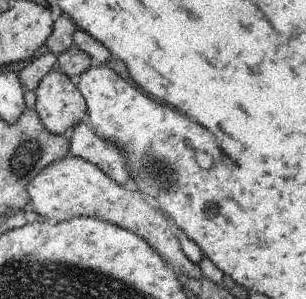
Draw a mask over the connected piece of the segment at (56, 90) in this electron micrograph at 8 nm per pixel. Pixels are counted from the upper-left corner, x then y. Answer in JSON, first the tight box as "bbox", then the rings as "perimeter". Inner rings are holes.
{"bbox":[35,69,87,135],"perimeter":[[[51,69],[35,89],[35,111],[51,135],[69,135],[71,127],[85,121],[87,107],[77,85]]]}

